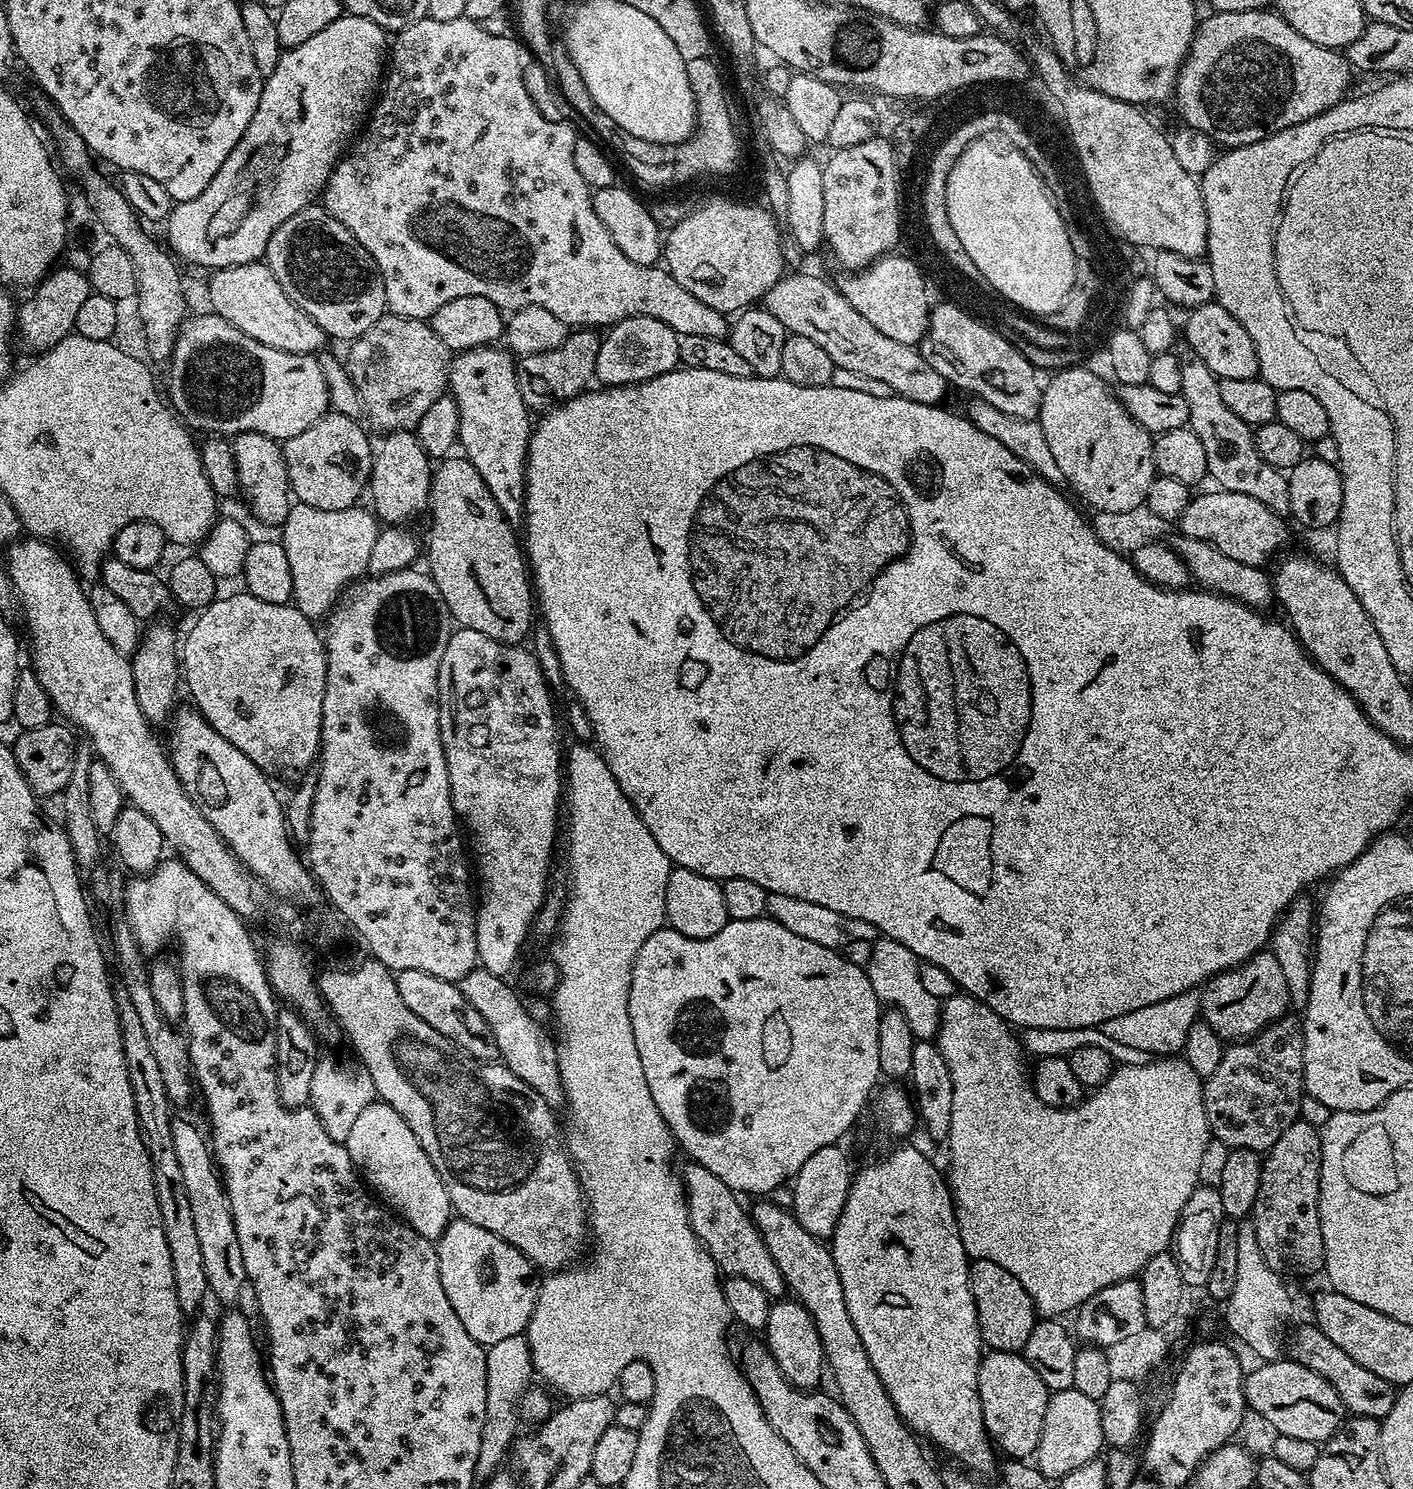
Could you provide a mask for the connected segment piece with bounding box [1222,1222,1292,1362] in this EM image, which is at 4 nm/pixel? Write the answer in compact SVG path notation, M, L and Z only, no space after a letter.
M1250 1222L1238 1227L1238 1275L1234 1278L1234 1294L1223 1305L1222 1317L1232 1336L1236 1335L1254 1355L1257 1361L1281 1359L1280 1331L1292 1316L1292 1296L1288 1293L1285 1277L1266 1266L1262 1250L1258 1247L1258 1234Z

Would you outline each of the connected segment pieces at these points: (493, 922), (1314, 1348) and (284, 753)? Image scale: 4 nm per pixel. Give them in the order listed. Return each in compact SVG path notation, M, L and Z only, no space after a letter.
M457 627L452 633L450 642L446 646L446 654L442 658L440 663L440 670L443 676L443 679L446 681L447 687L448 684L452 687L452 704L456 707L456 712L448 712L448 710L441 711L440 714L440 737L442 738L442 746L444 747L444 753L446 754L446 766L448 767L448 777L450 778L450 798L452 799L452 805L456 811L459 823L463 825L466 829L467 835L468 832L472 835L472 844L470 840L470 848L473 848L476 851L476 860L474 856L474 868L480 871L480 884L478 880L478 903L475 905L476 910L476 958L479 964L479 967L490 970L490 974L495 976L507 977L509 975L508 971L516 964L516 959L520 956L520 947L528 940L528 931L531 933L533 931L536 915L538 910L544 904L544 897L549 891L548 888L548 867L552 864L552 847L556 844L556 815L561 815L562 812L562 748L560 752L560 736L556 733L556 720L558 724L558 714L552 710L552 698L548 694L550 692L550 685L544 681L544 675L540 669L540 663L536 661L535 655L531 651L527 652L527 647L517 646L515 644L503 644L502 642L494 642L494 638L486 638L486 634L482 634L478 630L470 630L469 628Z
M1316 1325L1302 1326L1295 1332L1288 1354L1300 1365L1304 1365L1307 1369L1314 1370L1316 1374L1321 1374L1322 1378L1326 1378L1334 1386L1334 1390L1342 1398L1345 1409L1351 1415L1374 1417L1381 1420L1390 1412L1390 1407L1395 1400L1395 1387L1386 1382L1384 1378L1379 1378L1378 1375L1359 1365L1350 1354L1343 1353Z
M246 590L233 591L230 598L213 600L207 608L199 613L200 616L192 624L192 629L188 632L188 637L182 640L182 680L186 685L186 692L192 695L191 703L195 705L199 712L214 726L226 742L238 746L254 766L258 766L269 778L276 776L292 776L295 772L304 774L308 768L317 763L320 754L320 727L322 726L322 698L326 694L326 662L328 654L324 651L324 642L321 633L316 633L317 625L305 617L291 603L275 604L274 602L262 602L262 598L254 598Z

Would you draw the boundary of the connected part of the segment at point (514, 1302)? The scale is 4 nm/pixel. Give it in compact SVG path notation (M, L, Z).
M453 1218L448 1221L446 1230L440 1239L435 1241L438 1254L438 1274L442 1278L442 1290L446 1290L446 1298L450 1298L450 1306L454 1306L454 1314L458 1314L462 1326L466 1326L466 1334L474 1338L474 1342L490 1345L502 1342L502 1338L514 1338L527 1329L530 1318L534 1314L537 1277L532 1277L534 1265L510 1242L498 1238L498 1234L490 1234L490 1230L482 1230L482 1226L474 1226L474 1222Z

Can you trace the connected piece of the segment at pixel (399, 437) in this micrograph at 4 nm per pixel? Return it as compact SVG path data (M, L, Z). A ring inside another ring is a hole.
M392 431L383 437L372 458L372 474L370 477L370 496L372 492L373 513L385 525L404 526L420 511L427 509L432 495L433 461L428 452L420 444L415 431Z

